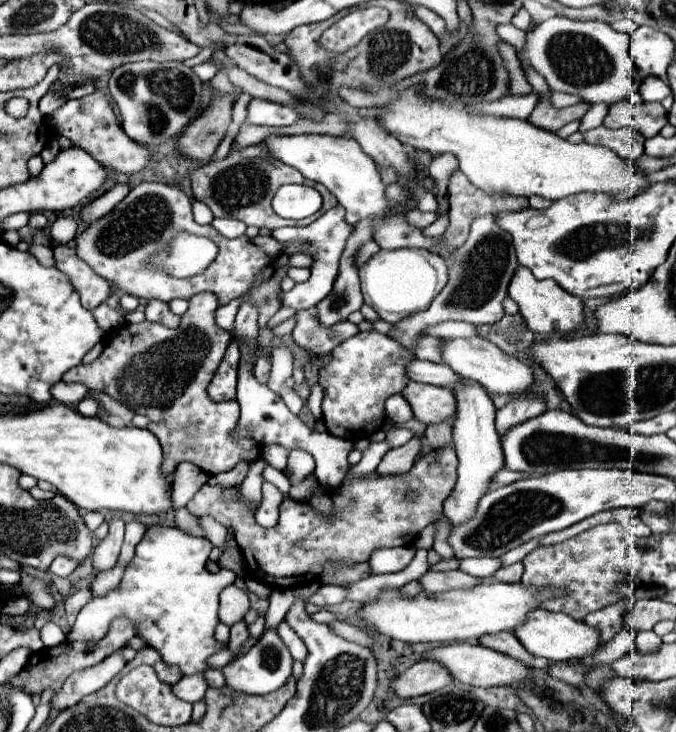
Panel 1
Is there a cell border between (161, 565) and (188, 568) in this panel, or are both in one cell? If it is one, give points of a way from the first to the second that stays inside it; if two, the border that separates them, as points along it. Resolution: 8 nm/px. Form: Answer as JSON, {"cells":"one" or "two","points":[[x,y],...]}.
{"cells":"one","points":[[164,561]]}

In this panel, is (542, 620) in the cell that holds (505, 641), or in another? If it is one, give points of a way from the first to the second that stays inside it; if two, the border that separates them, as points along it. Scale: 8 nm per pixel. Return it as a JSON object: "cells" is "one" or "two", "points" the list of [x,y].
{"cells":"two","points":[[513,632],[517,636],[517,639],[521,641],[523,647],[525,647],[525,649],[531,655],[534,655],[535,657],[542,657],[552,662]]}

